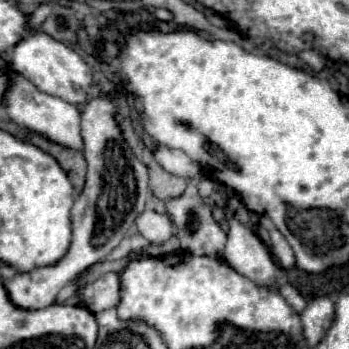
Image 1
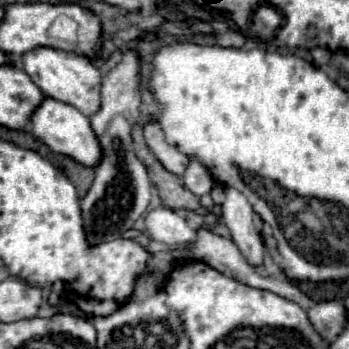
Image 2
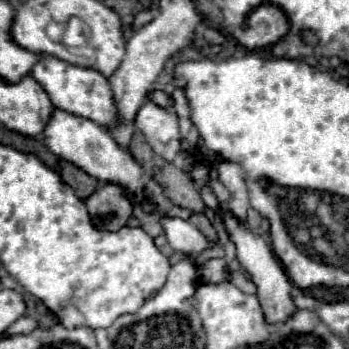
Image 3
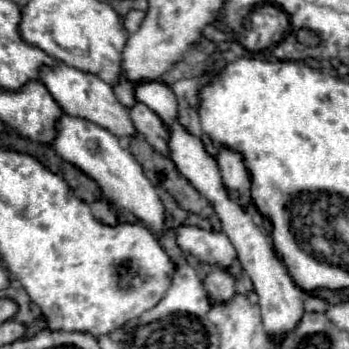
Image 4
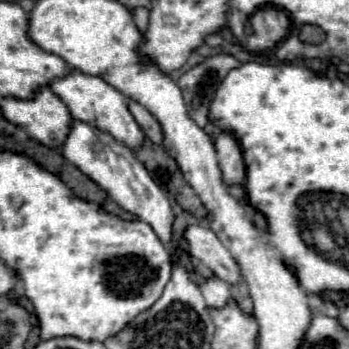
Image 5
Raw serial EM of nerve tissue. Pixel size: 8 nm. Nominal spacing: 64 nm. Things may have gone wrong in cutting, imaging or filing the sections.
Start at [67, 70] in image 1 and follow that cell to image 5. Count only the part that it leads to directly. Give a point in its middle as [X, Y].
[90, 100]

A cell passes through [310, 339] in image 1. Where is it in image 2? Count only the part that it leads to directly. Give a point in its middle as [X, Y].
[328, 318]

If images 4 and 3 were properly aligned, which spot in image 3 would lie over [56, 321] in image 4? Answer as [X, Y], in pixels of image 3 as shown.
[58, 322]

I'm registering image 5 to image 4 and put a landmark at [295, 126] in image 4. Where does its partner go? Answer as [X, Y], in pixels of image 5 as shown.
[293, 129]

